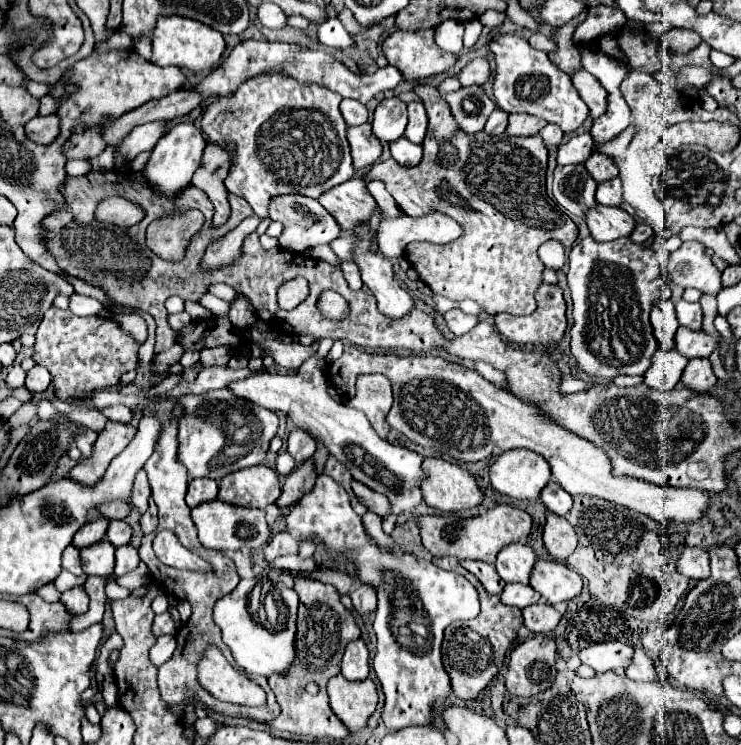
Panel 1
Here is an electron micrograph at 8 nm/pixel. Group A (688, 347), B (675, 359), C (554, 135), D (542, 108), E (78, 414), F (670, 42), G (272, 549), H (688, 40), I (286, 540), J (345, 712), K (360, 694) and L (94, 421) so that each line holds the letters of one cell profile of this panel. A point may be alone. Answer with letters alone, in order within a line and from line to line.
A
B
C
D
E L
F H
G I
J K

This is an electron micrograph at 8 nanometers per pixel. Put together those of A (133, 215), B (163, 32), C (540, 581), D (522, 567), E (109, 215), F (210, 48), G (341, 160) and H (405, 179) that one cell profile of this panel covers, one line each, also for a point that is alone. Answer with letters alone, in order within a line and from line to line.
A E
B F
C
D
G
H

